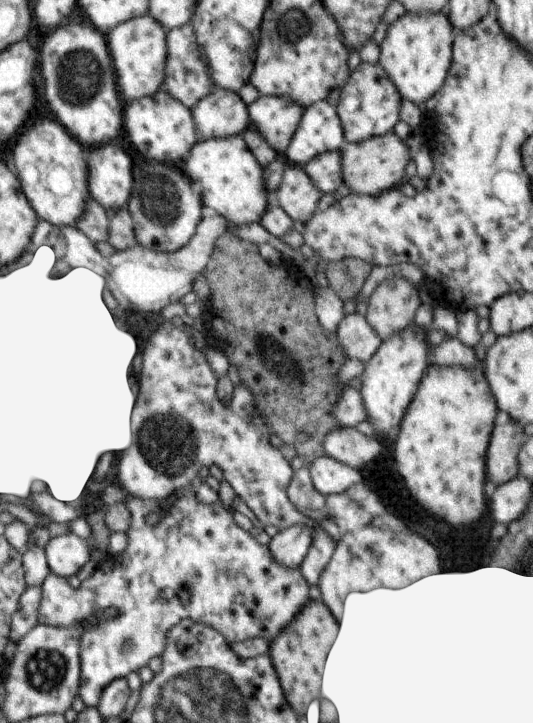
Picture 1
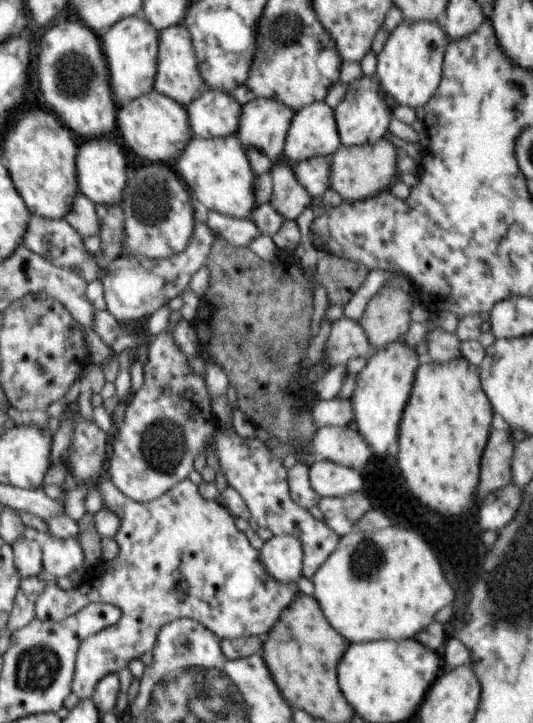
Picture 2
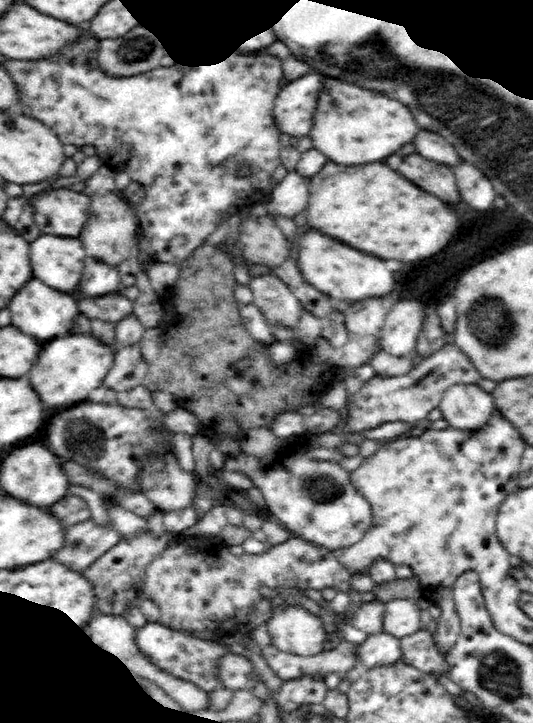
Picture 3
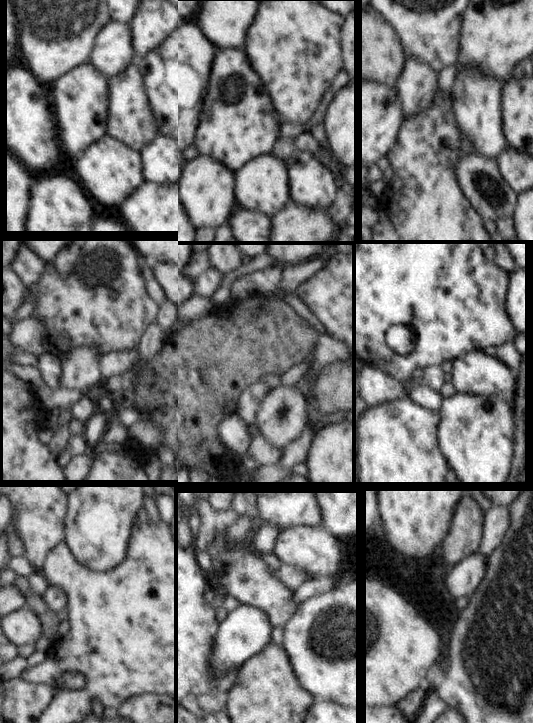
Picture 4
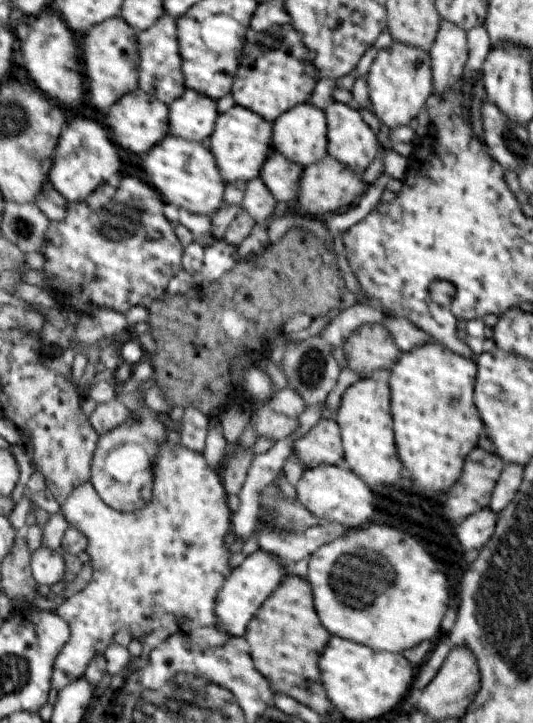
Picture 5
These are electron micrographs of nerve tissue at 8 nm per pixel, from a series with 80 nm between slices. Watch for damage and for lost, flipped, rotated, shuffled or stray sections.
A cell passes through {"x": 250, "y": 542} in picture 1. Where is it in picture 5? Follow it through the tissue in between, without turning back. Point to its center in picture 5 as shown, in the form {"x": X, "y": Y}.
{"x": 161, "y": 568}

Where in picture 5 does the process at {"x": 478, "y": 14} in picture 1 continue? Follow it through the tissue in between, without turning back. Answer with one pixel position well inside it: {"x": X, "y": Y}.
{"x": 449, "y": 53}

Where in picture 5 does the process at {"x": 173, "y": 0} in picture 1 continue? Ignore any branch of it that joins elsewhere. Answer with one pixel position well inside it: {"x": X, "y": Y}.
{"x": 144, "y": 6}

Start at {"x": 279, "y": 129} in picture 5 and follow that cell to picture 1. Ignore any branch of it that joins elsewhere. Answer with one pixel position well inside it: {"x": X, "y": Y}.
{"x": 320, "y": 131}

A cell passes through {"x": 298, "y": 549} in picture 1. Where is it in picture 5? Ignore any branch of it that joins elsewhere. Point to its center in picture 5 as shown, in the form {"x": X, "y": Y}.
{"x": 261, "y": 574}

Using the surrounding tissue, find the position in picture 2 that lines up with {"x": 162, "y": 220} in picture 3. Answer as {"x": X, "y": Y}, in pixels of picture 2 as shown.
{"x": 375, "y": 223}

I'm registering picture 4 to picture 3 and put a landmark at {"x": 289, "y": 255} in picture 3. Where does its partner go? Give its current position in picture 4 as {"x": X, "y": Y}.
{"x": 339, "y": 407}

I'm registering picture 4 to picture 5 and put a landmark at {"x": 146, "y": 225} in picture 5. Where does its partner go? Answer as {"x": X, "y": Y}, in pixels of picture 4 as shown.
{"x": 112, "y": 279}

